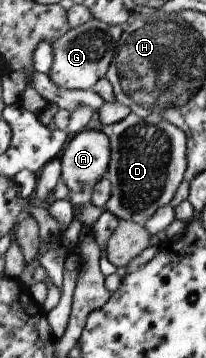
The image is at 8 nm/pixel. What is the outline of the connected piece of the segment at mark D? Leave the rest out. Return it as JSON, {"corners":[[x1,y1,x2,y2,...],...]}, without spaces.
{"corners":[[151,111,144,117,130,112,119,122,103,125,100,130,107,135,110,148,105,175,110,182,110,196,104,204,104,210,109,211,116,219,130,220,142,225,158,208,168,204,183,180,186,167,186,136,174,124,163,119,157,111]]}

